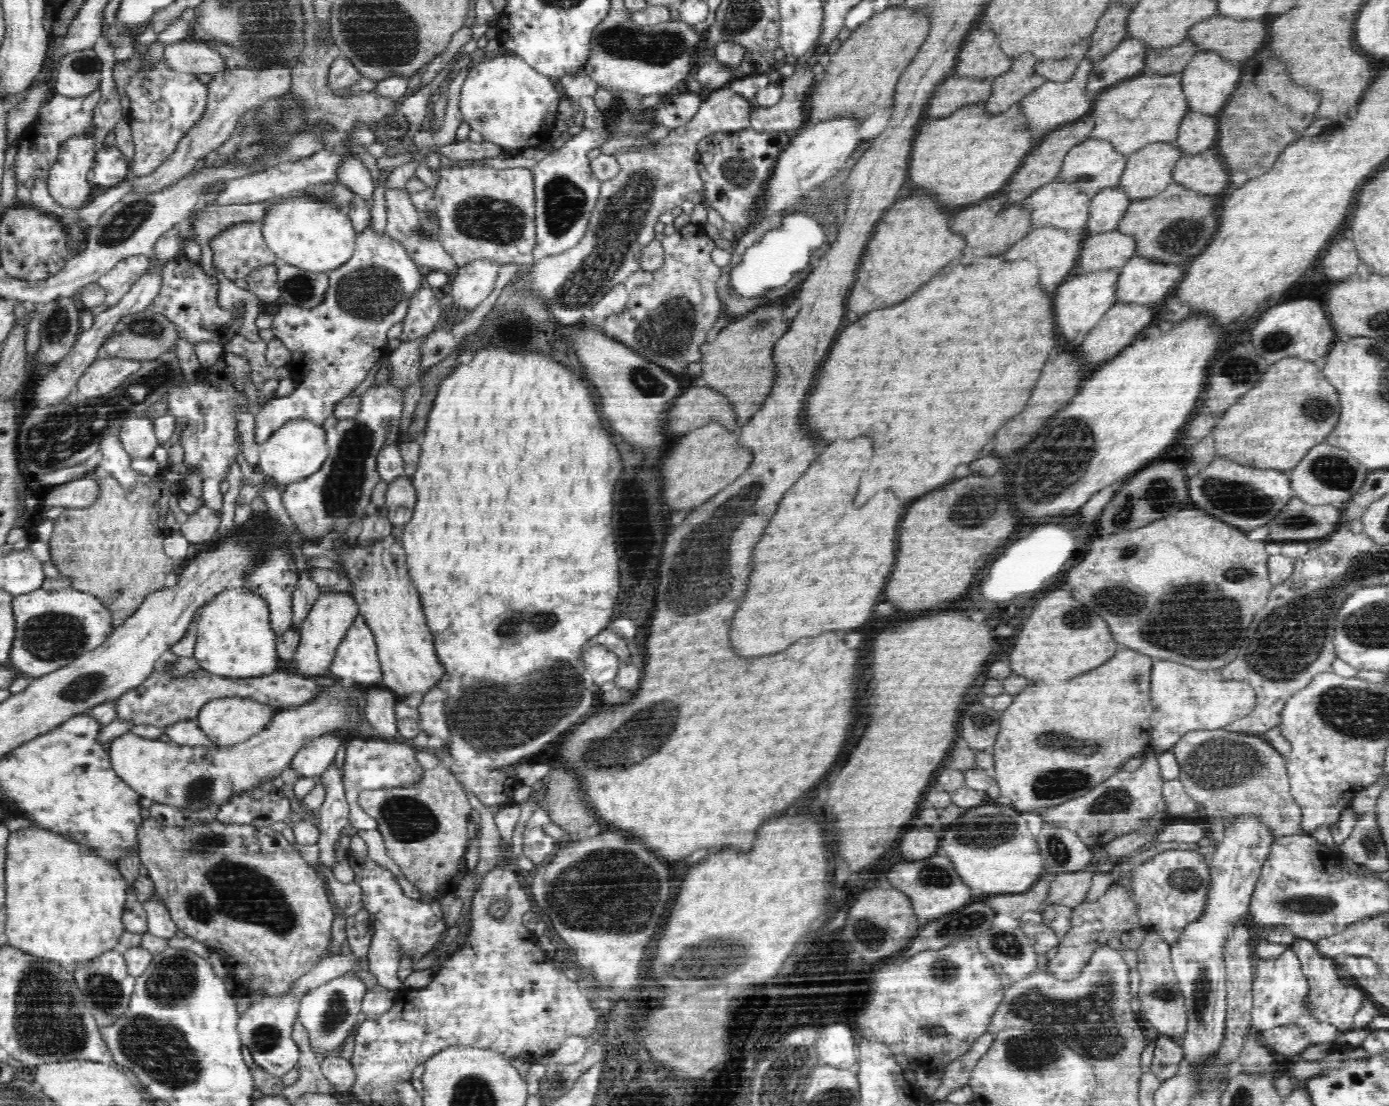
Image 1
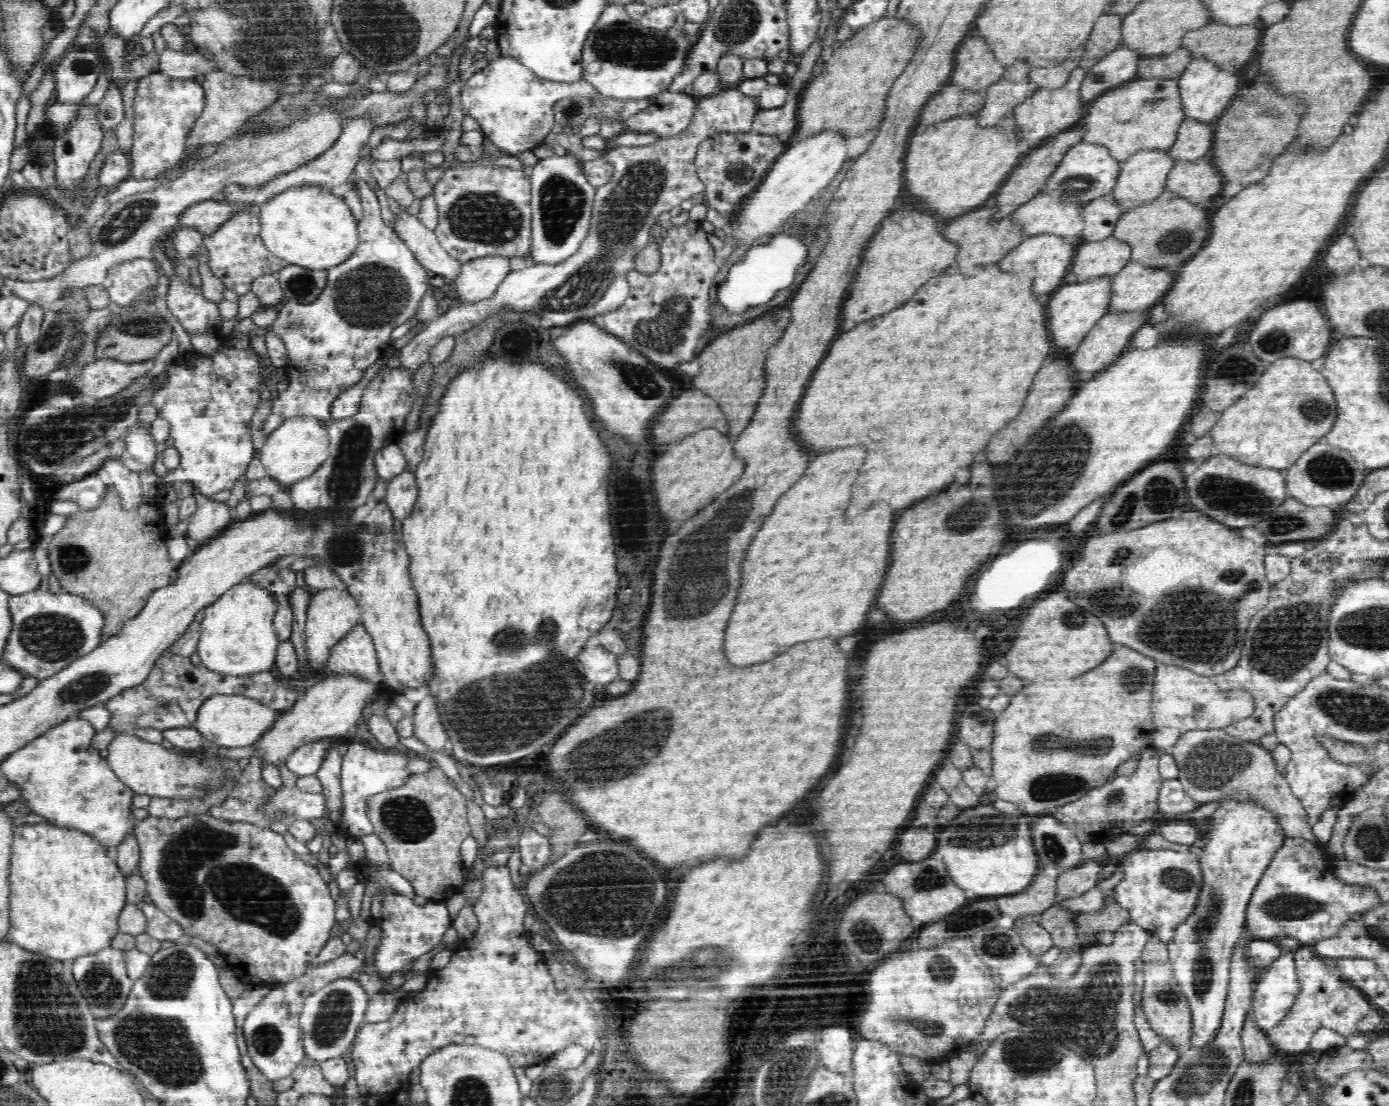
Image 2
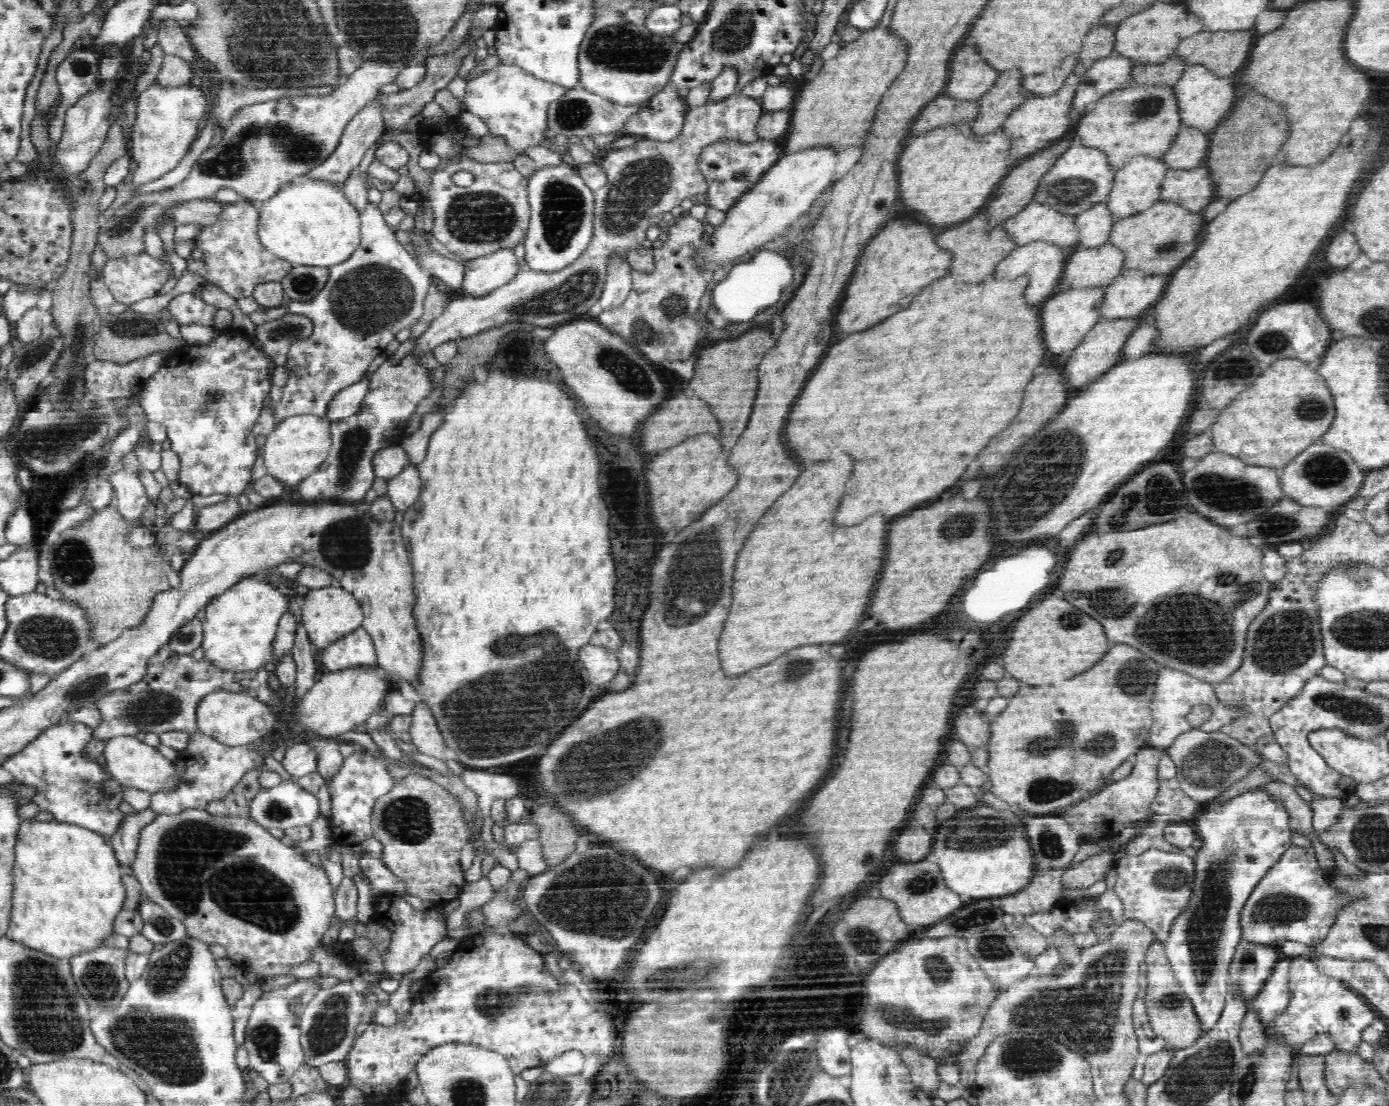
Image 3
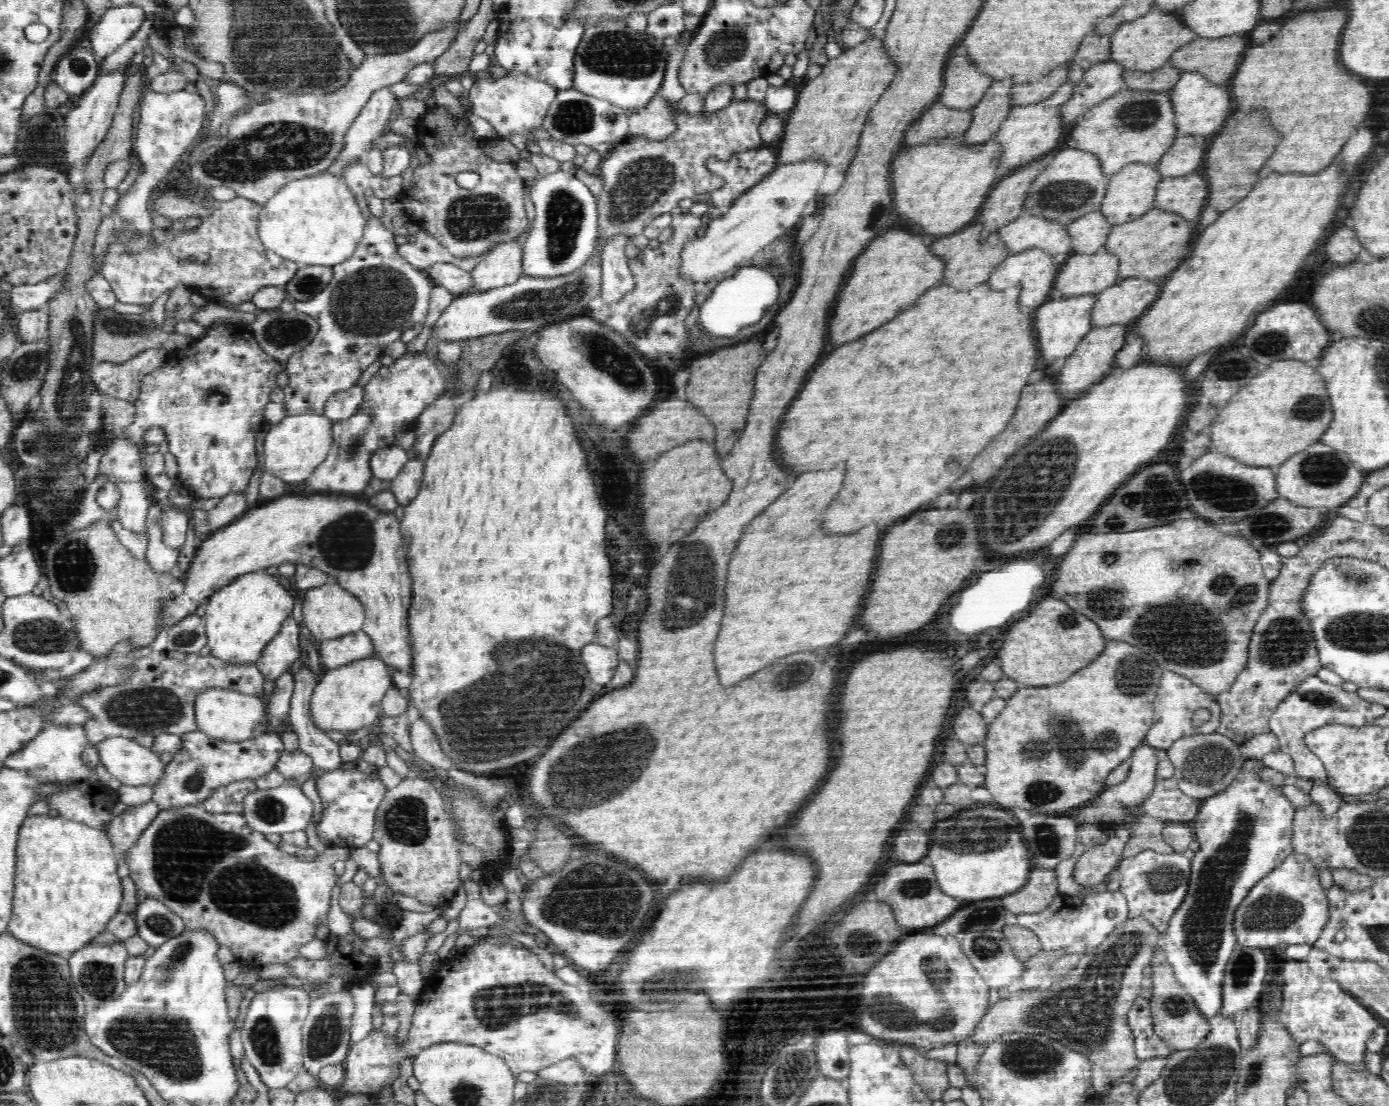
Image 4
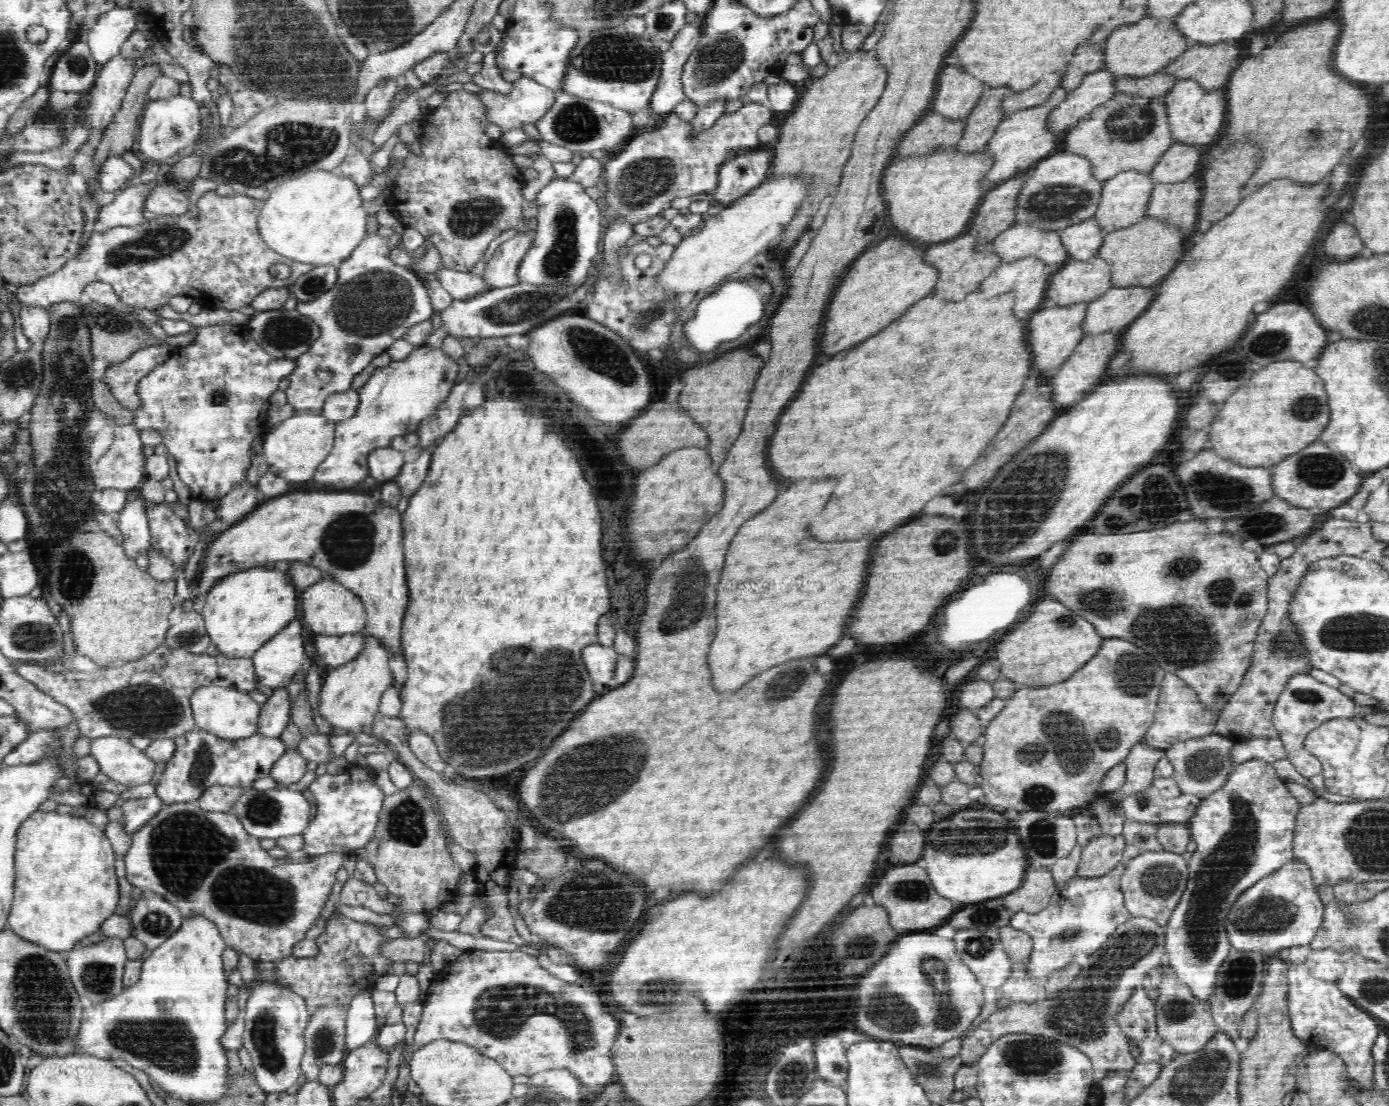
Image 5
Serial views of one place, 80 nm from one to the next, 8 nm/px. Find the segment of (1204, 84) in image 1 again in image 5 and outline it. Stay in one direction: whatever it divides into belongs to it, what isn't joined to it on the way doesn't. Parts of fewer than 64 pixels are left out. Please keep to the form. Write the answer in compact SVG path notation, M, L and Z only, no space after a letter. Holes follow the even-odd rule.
M1193 77L1188 80L1177 80L1164 97L1169 116L1169 129L1173 133L1174 142L1190 146L1200 146L1200 144L1208 146L1209 143L1216 140L1218 132L1221 132L1222 126L1225 124L1227 114L1227 100L1224 98L1227 98L1224 87L1210 92L1202 88Z

